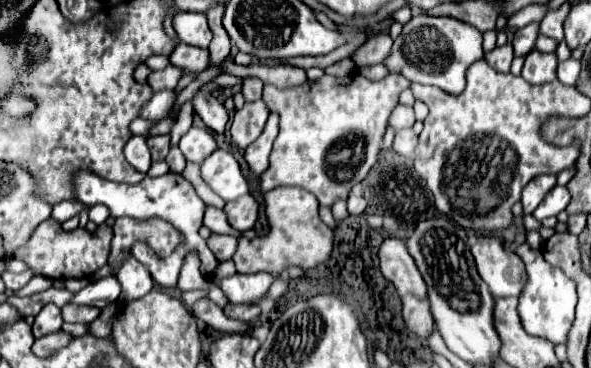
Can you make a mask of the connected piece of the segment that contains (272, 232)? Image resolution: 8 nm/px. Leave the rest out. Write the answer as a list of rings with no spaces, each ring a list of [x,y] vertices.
[[[275,188],[265,194],[265,214],[269,232],[253,240],[241,238],[233,262],[237,272],[269,272],[281,276],[289,266],[317,268],[331,258],[333,230],[325,226],[317,212],[317,198],[301,188]]]

